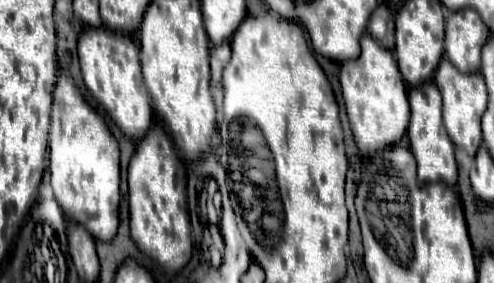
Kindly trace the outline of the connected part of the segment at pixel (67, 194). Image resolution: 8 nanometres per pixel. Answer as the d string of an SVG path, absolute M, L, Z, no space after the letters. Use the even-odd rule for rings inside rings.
M59 74L53 92L49 128L49 176L67 220L81 224L95 240L111 242L119 226L119 146L103 118L83 100L67 74Z

